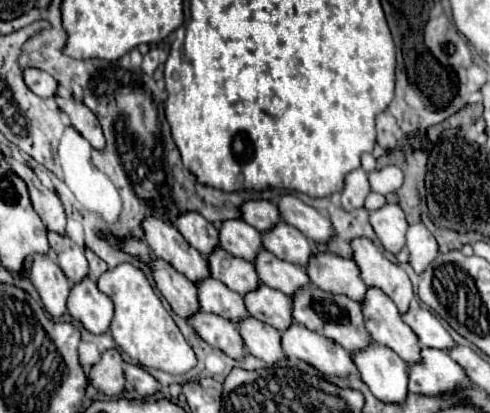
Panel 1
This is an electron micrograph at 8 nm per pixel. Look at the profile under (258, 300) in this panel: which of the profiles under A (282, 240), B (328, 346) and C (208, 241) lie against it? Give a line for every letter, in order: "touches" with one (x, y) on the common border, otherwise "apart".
A: apart
B: touches (286, 326)
C: apart

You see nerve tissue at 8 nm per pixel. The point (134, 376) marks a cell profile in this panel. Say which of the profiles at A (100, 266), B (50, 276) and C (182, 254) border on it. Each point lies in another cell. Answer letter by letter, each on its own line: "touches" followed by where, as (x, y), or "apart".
A: apart
B: apart
C: apart

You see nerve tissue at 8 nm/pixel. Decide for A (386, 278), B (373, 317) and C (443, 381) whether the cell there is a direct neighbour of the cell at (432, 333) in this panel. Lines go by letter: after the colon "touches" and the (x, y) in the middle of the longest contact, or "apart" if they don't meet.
A: touches (408, 307)
B: touches (410, 328)
C: touches (434, 347)

